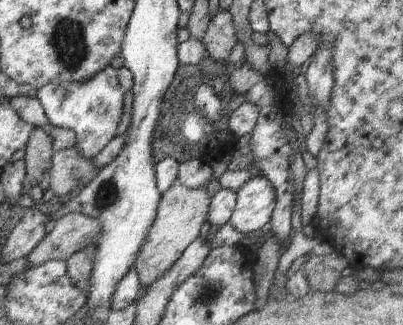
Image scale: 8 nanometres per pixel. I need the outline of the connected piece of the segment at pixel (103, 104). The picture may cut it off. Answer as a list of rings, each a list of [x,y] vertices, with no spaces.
[[[110,65],[84,82],[49,83],[36,92],[48,121],[53,126],[73,130],[77,139],[76,150],[90,159],[94,159],[115,138],[122,118],[124,96],[117,70]]]

